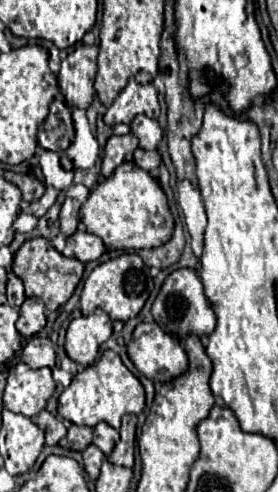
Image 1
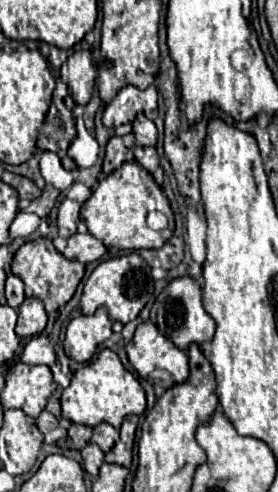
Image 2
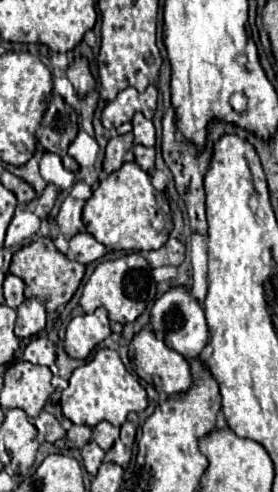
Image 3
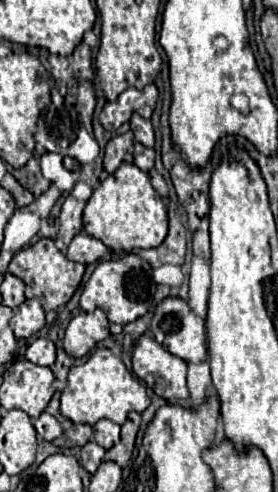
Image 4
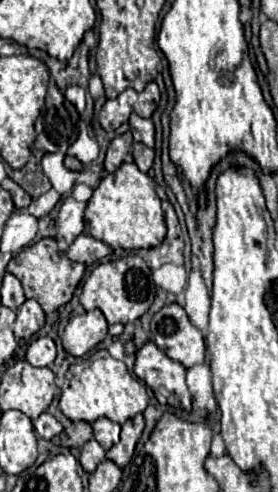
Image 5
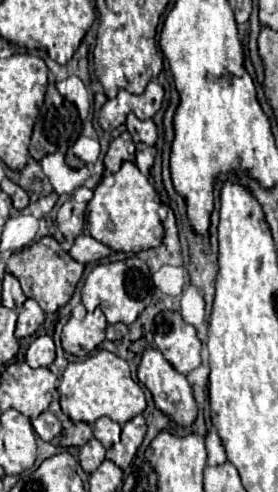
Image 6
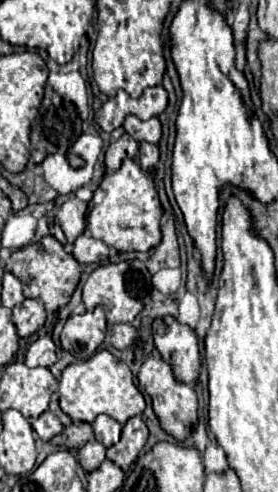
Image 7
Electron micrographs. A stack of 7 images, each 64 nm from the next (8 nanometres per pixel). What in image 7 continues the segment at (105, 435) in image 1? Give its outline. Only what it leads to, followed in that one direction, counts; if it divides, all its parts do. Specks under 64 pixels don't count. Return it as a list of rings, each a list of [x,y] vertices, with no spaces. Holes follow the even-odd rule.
[[[100,414],[94,422],[92,422],[92,428],[94,428],[94,436],[96,440],[100,440],[106,448],[110,448],[112,444],[116,444],[120,440],[120,422],[116,422],[114,418],[106,416],[106,414]]]

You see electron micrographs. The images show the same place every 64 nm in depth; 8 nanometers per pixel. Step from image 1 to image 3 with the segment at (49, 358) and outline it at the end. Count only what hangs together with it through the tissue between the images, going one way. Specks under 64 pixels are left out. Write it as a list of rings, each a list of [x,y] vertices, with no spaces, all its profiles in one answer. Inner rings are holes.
[[[34,338],[26,350],[24,350],[24,360],[32,362],[32,364],[42,364],[42,366],[52,366],[56,360],[56,352],[54,352],[54,344],[46,338]]]

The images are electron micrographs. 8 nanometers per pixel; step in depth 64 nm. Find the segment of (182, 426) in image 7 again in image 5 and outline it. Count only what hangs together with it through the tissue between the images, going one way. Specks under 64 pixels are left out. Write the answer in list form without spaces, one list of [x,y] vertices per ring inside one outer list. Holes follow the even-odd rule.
[[[154,342],[138,350],[134,374],[146,382],[162,406],[180,408],[186,414],[192,412],[192,396],[186,386],[184,366],[170,360]]]

